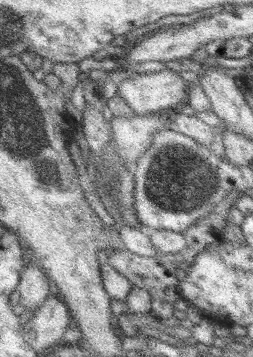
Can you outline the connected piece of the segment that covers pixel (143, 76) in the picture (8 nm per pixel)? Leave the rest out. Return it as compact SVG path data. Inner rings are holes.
M172 70L131 73L116 85L116 94L134 115L175 110L186 100L188 84Z

